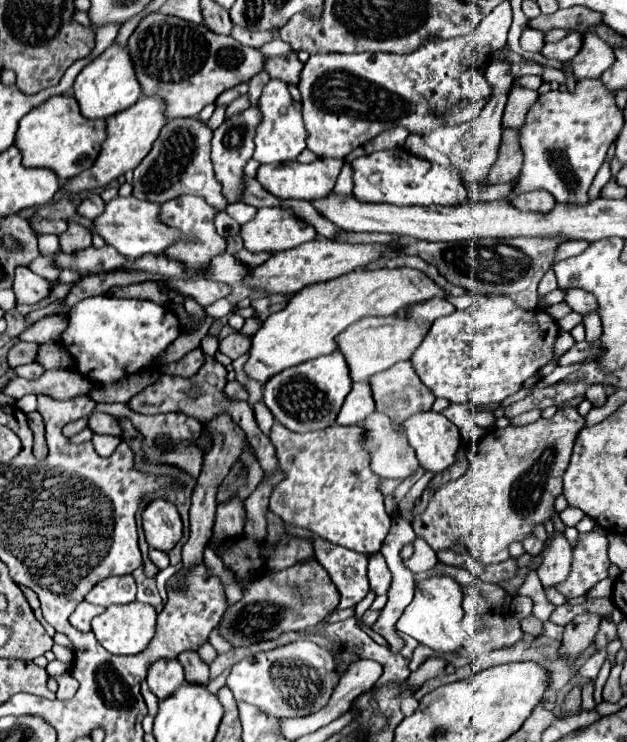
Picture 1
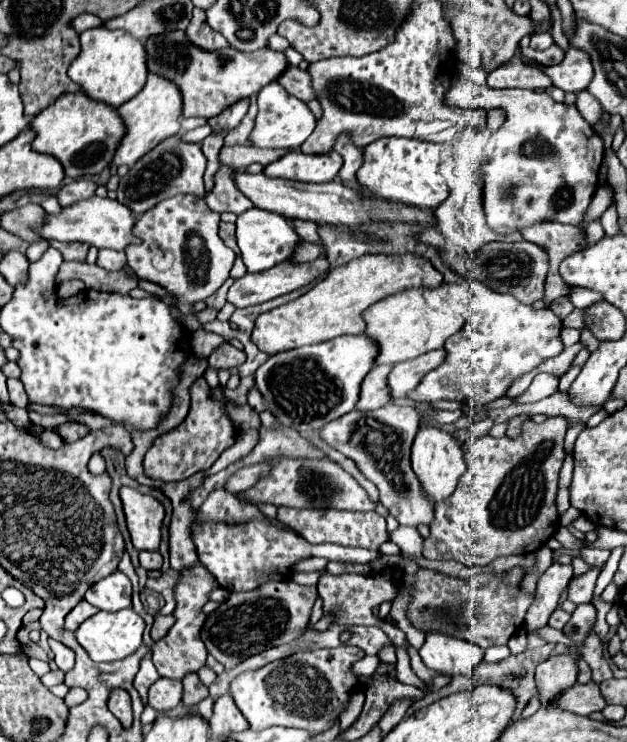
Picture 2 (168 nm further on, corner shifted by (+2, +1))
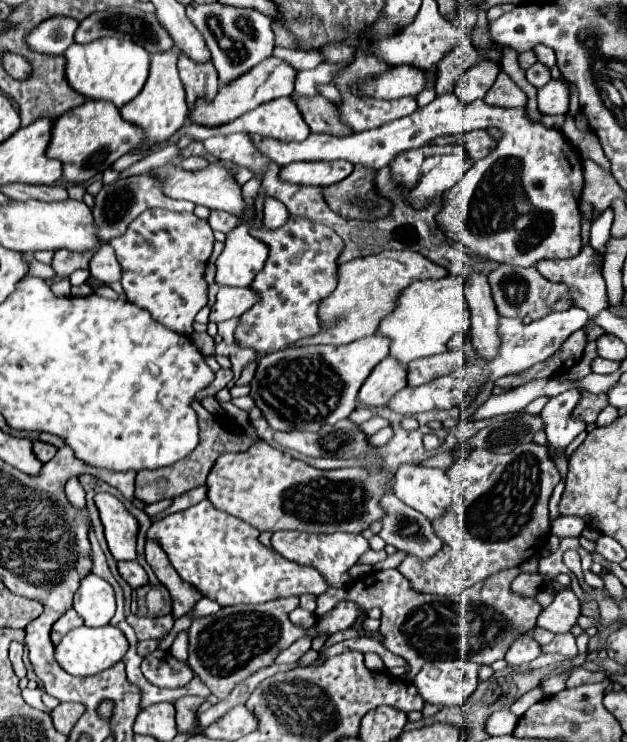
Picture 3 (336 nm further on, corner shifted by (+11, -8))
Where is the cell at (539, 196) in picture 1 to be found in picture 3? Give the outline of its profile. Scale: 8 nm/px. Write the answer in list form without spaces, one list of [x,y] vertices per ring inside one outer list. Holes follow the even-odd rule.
[[[586,244],[586,246],[580,248],[580,252],[574,258],[542,260],[540,264],[536,264],[536,270],[554,284],[566,284],[568,292],[572,296],[572,306],[584,308],[590,314],[590,318],[594,318],[600,310],[604,310],[608,306],[606,282],[602,278],[602,262],[604,262],[604,256],[600,252],[596,252],[590,244]]]

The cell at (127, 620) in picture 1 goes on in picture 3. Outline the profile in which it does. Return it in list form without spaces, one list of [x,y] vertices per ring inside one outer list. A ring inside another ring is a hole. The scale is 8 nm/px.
[[[106,624],[100,628],[80,626],[62,638],[62,642],[56,646],[54,658],[66,672],[70,672],[74,676],[92,676],[92,674],[98,674],[98,672],[114,666],[116,662],[120,662],[126,652],[128,652],[128,640],[120,628],[116,628],[112,624]]]

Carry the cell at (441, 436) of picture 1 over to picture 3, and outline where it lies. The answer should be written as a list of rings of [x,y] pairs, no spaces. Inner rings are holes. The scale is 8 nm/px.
[[[400,464],[394,478],[394,492],[400,500],[404,500],[414,510],[422,512],[428,520],[440,518],[450,504],[450,480],[440,468],[426,468],[422,464]]]

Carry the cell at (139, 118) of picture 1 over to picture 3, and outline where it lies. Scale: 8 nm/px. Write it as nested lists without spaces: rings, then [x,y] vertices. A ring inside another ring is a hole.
[[[174,50],[152,54],[150,76],[148,76],[142,92],[134,100],[130,100],[126,106],[120,108],[122,118],[132,122],[132,124],[136,124],[146,136],[146,140],[140,146],[140,150],[142,148],[152,148],[152,146],[158,146],[158,144],[170,140],[186,122],[188,106],[186,106],[184,86],[180,84],[176,60],[178,60],[178,54]]]

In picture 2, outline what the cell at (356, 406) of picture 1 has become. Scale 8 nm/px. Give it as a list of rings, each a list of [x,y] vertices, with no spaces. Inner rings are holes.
[[[375,365],[367,373],[367,377],[363,379],[363,385],[361,385],[361,397],[359,397],[357,409],[373,411],[391,401],[389,385],[387,385],[389,371],[391,371],[391,365]]]

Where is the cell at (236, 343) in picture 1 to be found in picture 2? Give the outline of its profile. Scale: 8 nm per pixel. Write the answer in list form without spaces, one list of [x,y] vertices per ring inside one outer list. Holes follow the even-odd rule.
[[[229,343],[221,345],[217,351],[211,353],[211,357],[207,359],[209,369],[221,371],[221,369],[231,369],[231,367],[239,367],[241,363],[245,363],[245,353],[231,347]]]

